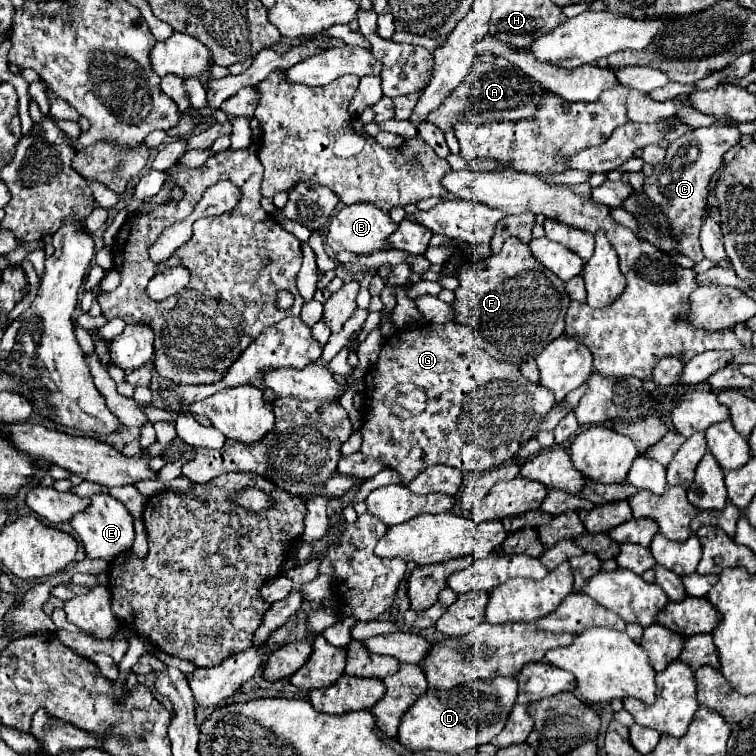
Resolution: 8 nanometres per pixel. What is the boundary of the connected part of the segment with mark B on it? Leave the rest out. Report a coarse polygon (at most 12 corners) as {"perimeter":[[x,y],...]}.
{"perimeter":[[373,204],[331,218],[325,242],[335,252],[391,248],[397,224]]}

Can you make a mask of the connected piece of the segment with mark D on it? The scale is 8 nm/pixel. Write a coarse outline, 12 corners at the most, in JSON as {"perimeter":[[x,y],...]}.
{"perimeter":[[515,678],[427,690],[397,740],[411,752],[489,744],[517,698]]}

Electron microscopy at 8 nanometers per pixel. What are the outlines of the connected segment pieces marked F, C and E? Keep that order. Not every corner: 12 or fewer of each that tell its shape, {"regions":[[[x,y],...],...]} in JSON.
{"regions":[[[517,238],[467,260],[455,322],[499,362],[565,330],[563,280]],[[723,124],[675,140],[645,178],[677,250],[701,262],[709,182],[741,140]],[[93,496],[71,526],[91,560],[111,562],[135,536],[127,508]]]}

